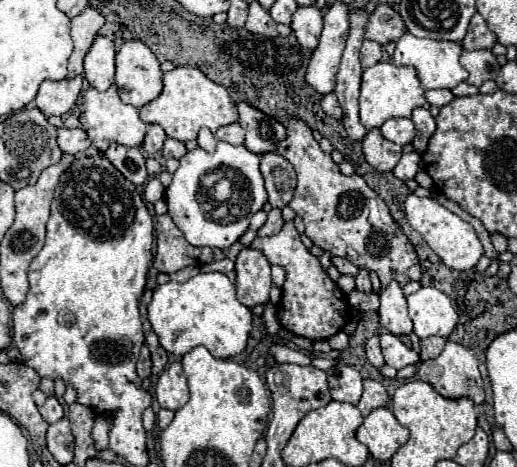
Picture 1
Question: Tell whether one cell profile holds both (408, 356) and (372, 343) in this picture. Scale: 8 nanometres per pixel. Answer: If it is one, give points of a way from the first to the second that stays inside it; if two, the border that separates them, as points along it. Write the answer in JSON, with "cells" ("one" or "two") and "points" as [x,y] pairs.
{"cells":"two","points":[[379,336],[380,347],[386,365]]}

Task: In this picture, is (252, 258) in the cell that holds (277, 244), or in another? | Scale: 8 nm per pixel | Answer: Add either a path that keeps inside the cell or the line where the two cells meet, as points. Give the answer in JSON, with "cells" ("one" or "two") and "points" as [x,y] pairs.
{"cells":"two","points":[[250,246],[254,249],[259,249],[260,251],[263,251],[264,255],[268,258],[268,261],[271,263],[271,265]]}

